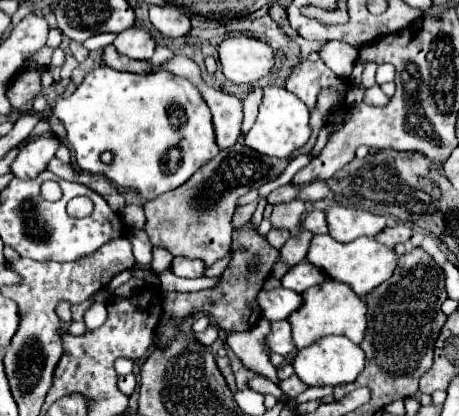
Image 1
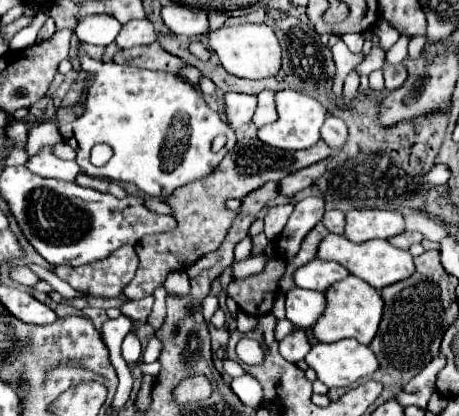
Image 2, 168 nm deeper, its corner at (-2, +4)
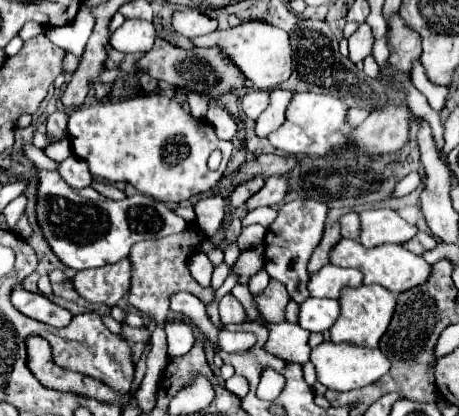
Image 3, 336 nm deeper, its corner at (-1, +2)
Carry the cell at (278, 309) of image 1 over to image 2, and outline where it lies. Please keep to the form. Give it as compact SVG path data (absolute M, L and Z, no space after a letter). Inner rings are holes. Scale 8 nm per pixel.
M291 288L285 294L285 312L287 320L295 322L295 326L309 330L311 324L323 314L325 310L325 298L317 290L305 290L305 288Z

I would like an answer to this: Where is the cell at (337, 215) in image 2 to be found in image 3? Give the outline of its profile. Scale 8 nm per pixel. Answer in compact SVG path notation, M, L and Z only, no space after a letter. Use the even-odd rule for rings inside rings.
M350 212L346 216L340 218L340 226L342 226L342 238L360 238L360 214Z

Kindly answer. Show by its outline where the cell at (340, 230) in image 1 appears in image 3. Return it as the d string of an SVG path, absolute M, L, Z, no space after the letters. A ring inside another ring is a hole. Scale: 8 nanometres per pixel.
M366 210L362 216L362 234L360 242L366 248L374 248L378 244L404 244L416 236L418 228L404 218L400 218L394 210Z

